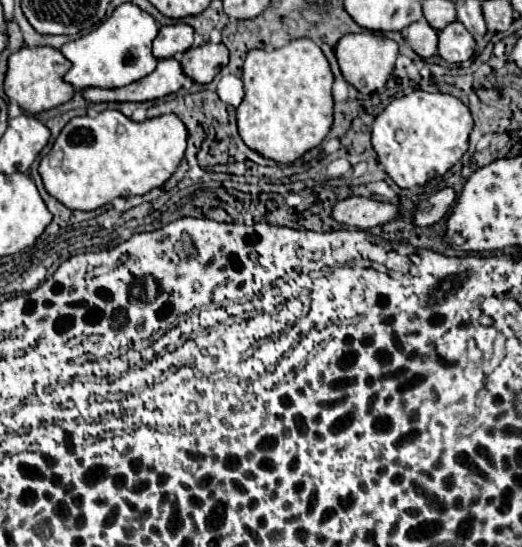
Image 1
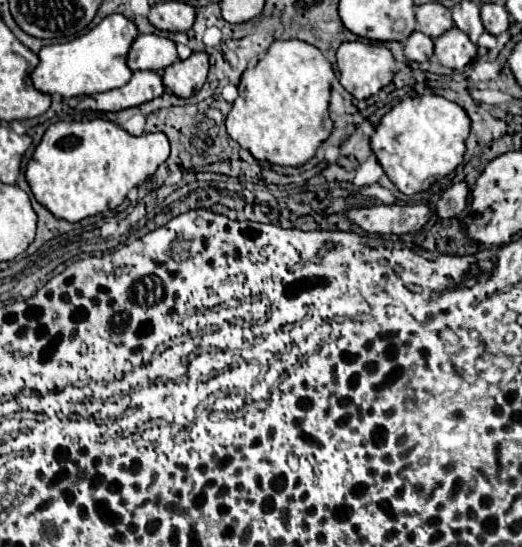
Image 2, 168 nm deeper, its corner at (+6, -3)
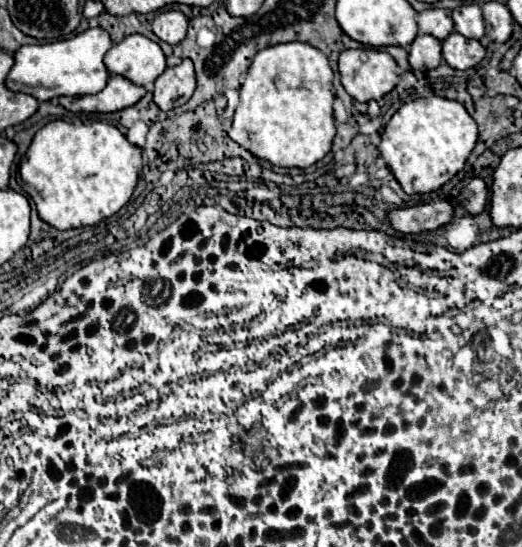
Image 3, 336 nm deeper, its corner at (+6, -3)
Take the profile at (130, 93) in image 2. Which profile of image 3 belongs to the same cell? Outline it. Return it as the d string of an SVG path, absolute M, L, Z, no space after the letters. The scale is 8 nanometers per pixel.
M121 75L109 77L107 85L95 93L95 95L83 95L83 97L59 97L59 103L67 111L85 111L85 113L111 113L111 111L121 111L125 107L131 107L141 99L147 91L143 87L137 87L129 83Z

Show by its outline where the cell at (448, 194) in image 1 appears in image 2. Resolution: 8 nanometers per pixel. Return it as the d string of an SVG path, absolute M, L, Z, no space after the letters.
M455 183L449 189L443 191L443 195L439 197L439 201L435 203L435 217L439 219L449 219L459 215L465 207L467 207L467 185L465 183Z

